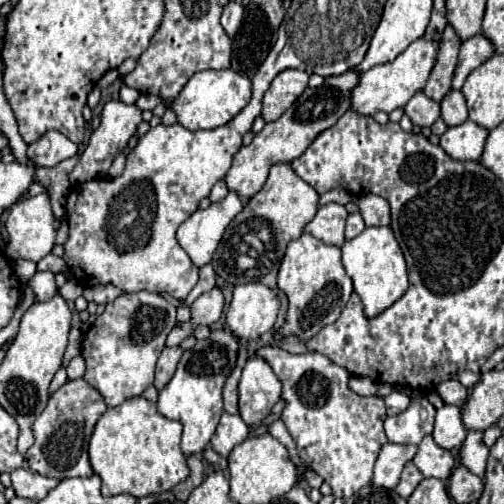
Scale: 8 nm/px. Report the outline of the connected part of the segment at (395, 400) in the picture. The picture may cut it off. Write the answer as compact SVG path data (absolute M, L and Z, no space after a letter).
M393 391L391 395L385 397L387 411L389 411L389 413L395 413L395 415L401 413L401 411L405 411L405 407L409 407L409 403L411 403L411 399L409 399L409 395L405 395L405 393Z

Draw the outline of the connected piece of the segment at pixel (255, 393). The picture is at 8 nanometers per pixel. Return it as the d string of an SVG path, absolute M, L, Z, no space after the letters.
M261 357L245 363L239 381L239 415L247 425L259 423L281 399L281 381Z

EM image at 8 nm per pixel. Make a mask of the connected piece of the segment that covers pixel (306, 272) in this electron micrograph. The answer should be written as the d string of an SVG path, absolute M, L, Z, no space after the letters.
M303 233L287 245L287 253L279 267L277 287L289 299L287 323L279 331L283 335L297 335L301 341L317 335L321 327L335 323L353 291L353 283L341 263L341 249L335 245L325 245L309 233Z

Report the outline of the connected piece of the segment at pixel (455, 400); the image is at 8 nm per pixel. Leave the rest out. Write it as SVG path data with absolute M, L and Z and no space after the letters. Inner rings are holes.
M449 379L449 381L443 381L439 387L437 387L437 393L439 397L445 401L445 403L451 403L455 407L463 407L465 405L465 399L467 399L467 389L457 381L457 379Z

